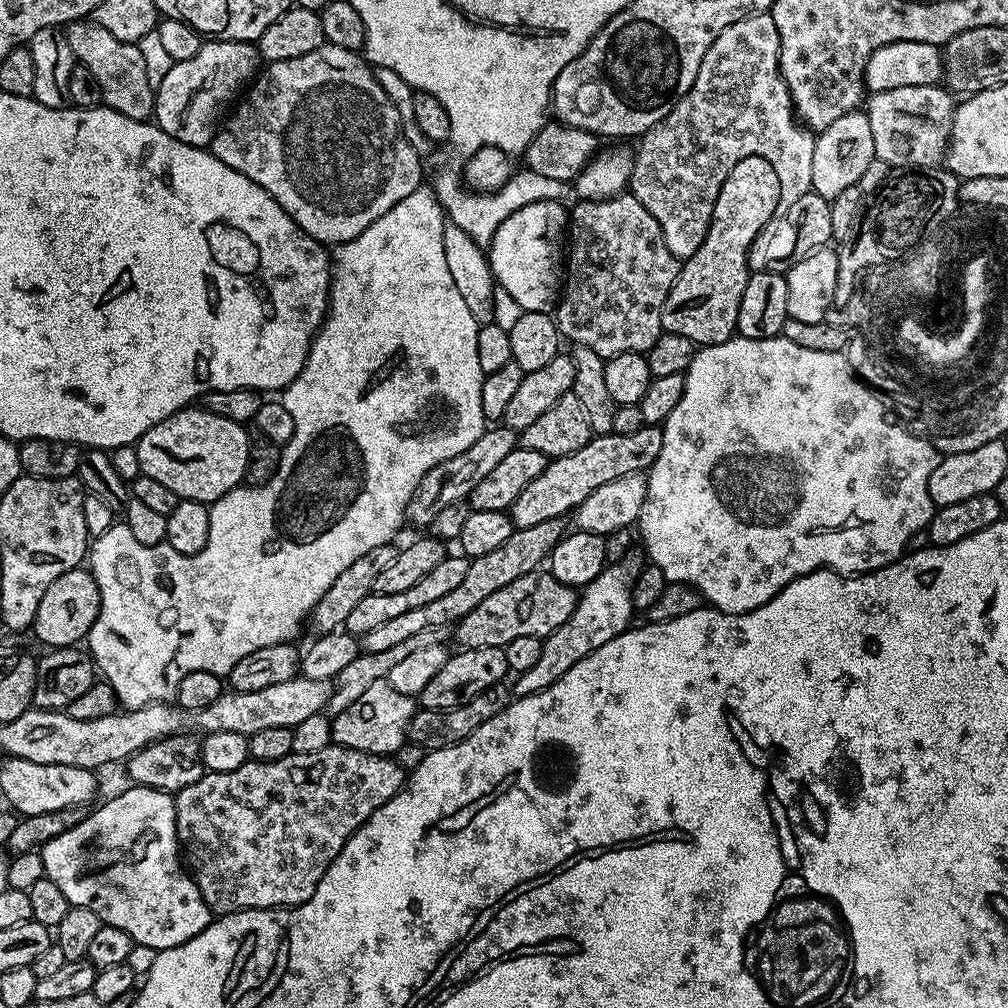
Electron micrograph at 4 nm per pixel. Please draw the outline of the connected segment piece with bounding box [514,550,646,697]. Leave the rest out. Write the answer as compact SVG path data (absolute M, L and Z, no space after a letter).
M633 550L621 561L605 566L598 574L598 578L584 585L579 593L574 614L570 614L570 618L562 622L558 630L543 637L542 658L538 658L538 663L530 666L530 670L515 677L514 692L517 697L529 696L550 687L555 680L562 678L562 674L566 674L566 670L570 670L570 666L582 662L582 658L586 658L594 650L606 646L606 642L628 631L634 615L634 582L638 582L638 574L644 569L645 563L645 557L639 551Z

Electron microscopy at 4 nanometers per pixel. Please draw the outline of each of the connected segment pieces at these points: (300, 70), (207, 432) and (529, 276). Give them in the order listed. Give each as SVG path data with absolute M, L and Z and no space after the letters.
M325 42L322 46L318 46L318 50L310 50L310 54L302 54L302 58L273 60L267 67L257 75L251 87L243 93L242 99L235 105L231 115L217 127L216 137L211 142L210 151L213 156L226 162L226 166L238 170L238 174L246 174L246 178L250 178L250 182L262 186L262 190L266 190L275 198L278 206L282 206L282 210L286 210L286 214L290 214L290 218L301 232L310 234L325 246L345 244L346 241L362 234L362 230L366 230L370 226L370 222L382 218L382 214L386 214L386 210L390 210L390 206L402 202L402 198L406 198L406 194L421 187L421 153L416 152L414 146L410 146L410 142L406 142L400 115L394 102L390 102L386 90L382 90L373 65L369 64L360 52L342 50L342 46L334 46Z
M189 406L146 430L146 434L142 434L134 446L138 450L138 462L143 475L162 482L162 486L174 490L174 494L182 500L197 500L211 505L213 500L222 498L230 489L241 487L248 461L248 428L203 407Z
M559 199L532 200L530 206L514 210L514 214L510 214L510 218L506 218L502 226L498 226L491 244L486 248L495 283L504 287L506 293L526 312L551 313L562 288L570 212L560 203Z

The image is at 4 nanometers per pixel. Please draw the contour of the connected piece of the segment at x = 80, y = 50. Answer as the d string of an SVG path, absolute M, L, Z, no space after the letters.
M90 18L75 20L67 25L66 35L75 63L86 66L94 73L98 86L102 86L102 104L105 108L118 110L126 118L151 121L156 107L156 94L146 78L146 61L142 58L139 44L122 42Z

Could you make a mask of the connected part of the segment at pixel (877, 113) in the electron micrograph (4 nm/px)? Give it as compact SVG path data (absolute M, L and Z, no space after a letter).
M897 86L894 90L873 92L867 97L866 111L870 134L874 134L876 158L893 169L931 168L945 159L954 111L954 96L947 87Z

